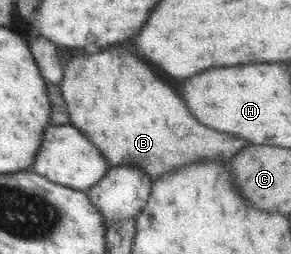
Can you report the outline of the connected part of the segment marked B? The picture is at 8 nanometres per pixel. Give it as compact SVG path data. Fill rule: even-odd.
M110 48L92 56L76 56L64 69L64 78L59 84L68 107L70 124L93 142L108 161L110 169L116 166L136 165L142 168L153 181L183 166L208 160L226 160L246 146L244 140L232 138L230 134L216 132L196 120L188 110L186 102L178 92L158 78L152 68L140 60L140 55L132 54L132 48Z

